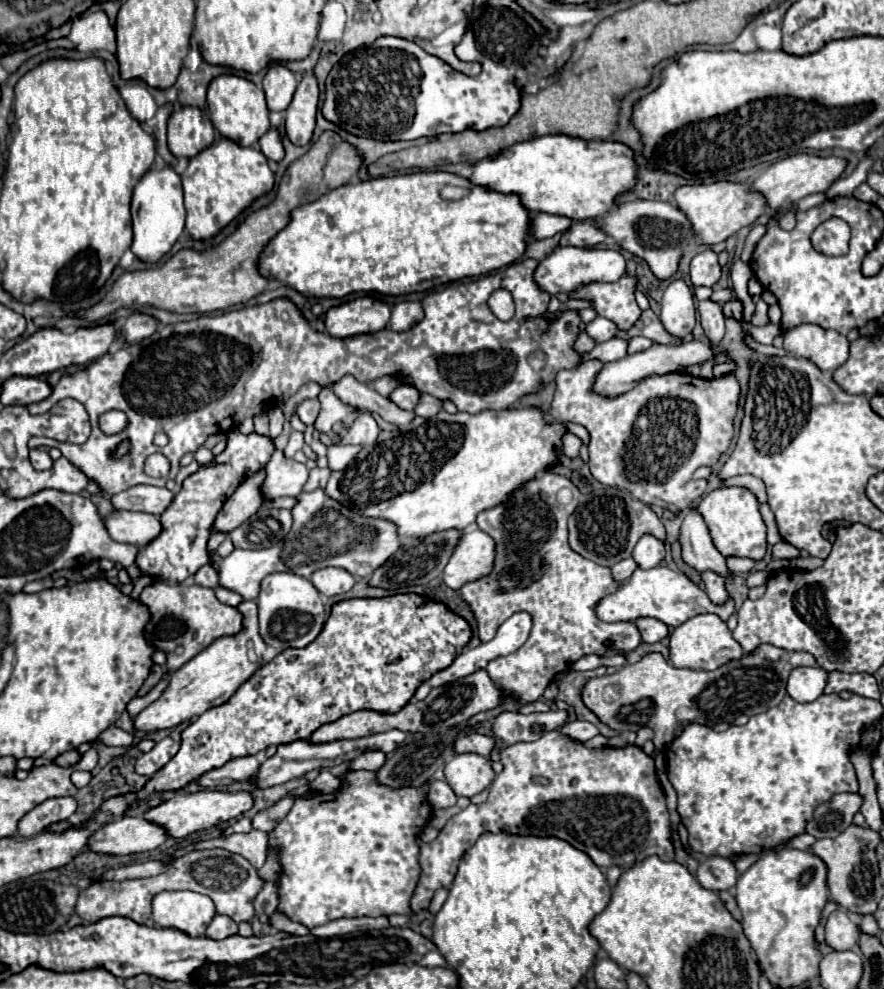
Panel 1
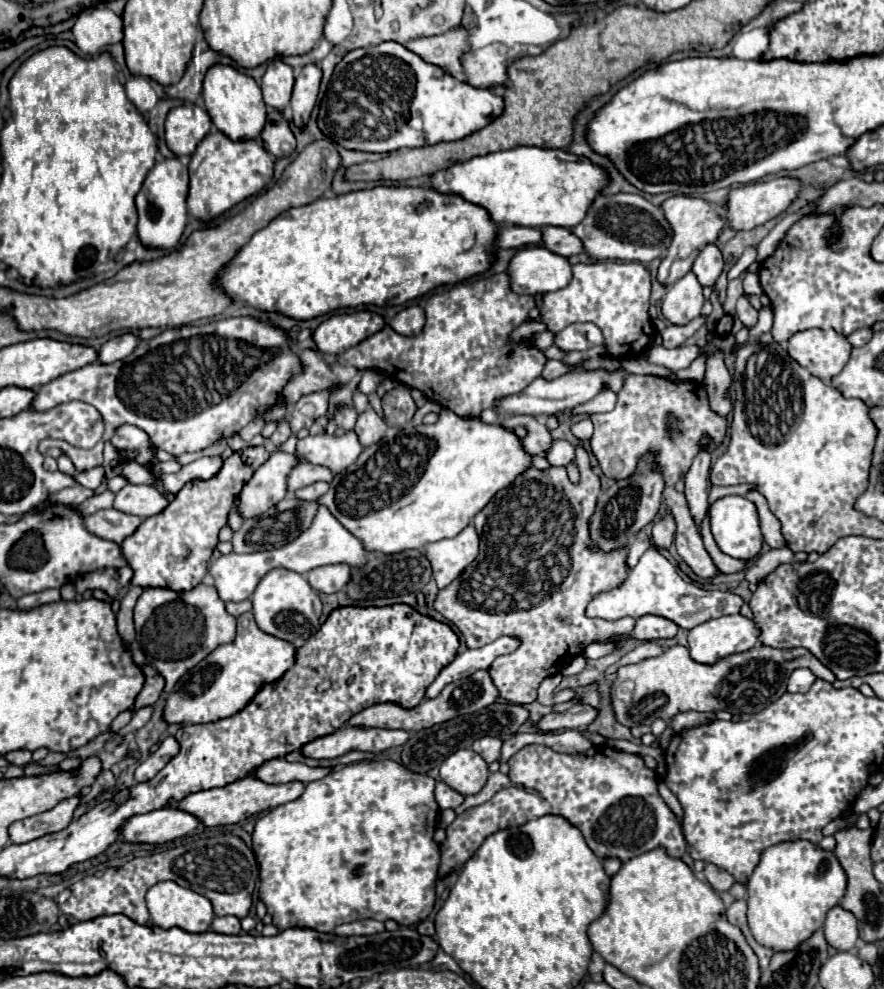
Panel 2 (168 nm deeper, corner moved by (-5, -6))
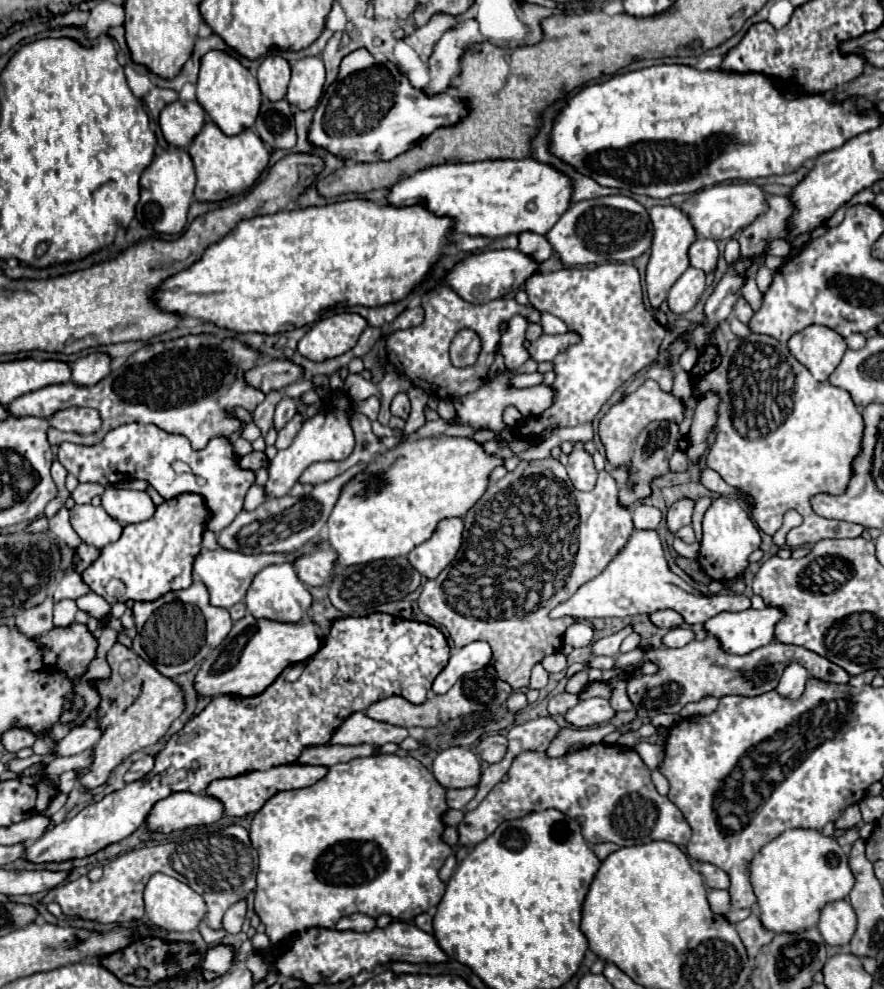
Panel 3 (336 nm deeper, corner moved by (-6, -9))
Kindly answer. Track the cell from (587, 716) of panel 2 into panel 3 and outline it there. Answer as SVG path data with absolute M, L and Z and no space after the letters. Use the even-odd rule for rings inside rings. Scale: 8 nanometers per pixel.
M593 697L593 699L585 699L579 701L573 709L567 711L565 719L573 725L573 727L593 727L593 725L601 725L607 723L609 719L613 719L615 711L611 707L611 703L607 699L601 697Z

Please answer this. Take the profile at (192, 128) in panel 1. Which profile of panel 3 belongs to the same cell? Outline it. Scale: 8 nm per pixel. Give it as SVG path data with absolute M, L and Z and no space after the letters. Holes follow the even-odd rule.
M173 101L159 115L159 125L167 143L179 149L189 147L193 137L201 131L203 123L205 109L197 101Z

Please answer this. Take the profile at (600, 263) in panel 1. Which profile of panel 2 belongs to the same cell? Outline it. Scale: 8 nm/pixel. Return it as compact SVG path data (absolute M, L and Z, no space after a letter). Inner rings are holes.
M544 246L518 250L508 268L512 290L518 294L544 296L562 290L572 280L572 264Z

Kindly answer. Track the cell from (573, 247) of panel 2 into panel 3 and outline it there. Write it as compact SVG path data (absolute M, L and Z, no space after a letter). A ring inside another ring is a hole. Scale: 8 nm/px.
M521 233L517 249L527 257L531 257L533 261L545 261L553 255L549 241L539 233Z

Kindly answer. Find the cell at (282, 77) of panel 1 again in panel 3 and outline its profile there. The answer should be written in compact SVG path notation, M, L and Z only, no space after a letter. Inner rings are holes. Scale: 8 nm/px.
M267 55L259 69L257 69L257 81L261 87L261 93L271 99L279 101L285 97L285 89L289 85L289 63L279 55Z

